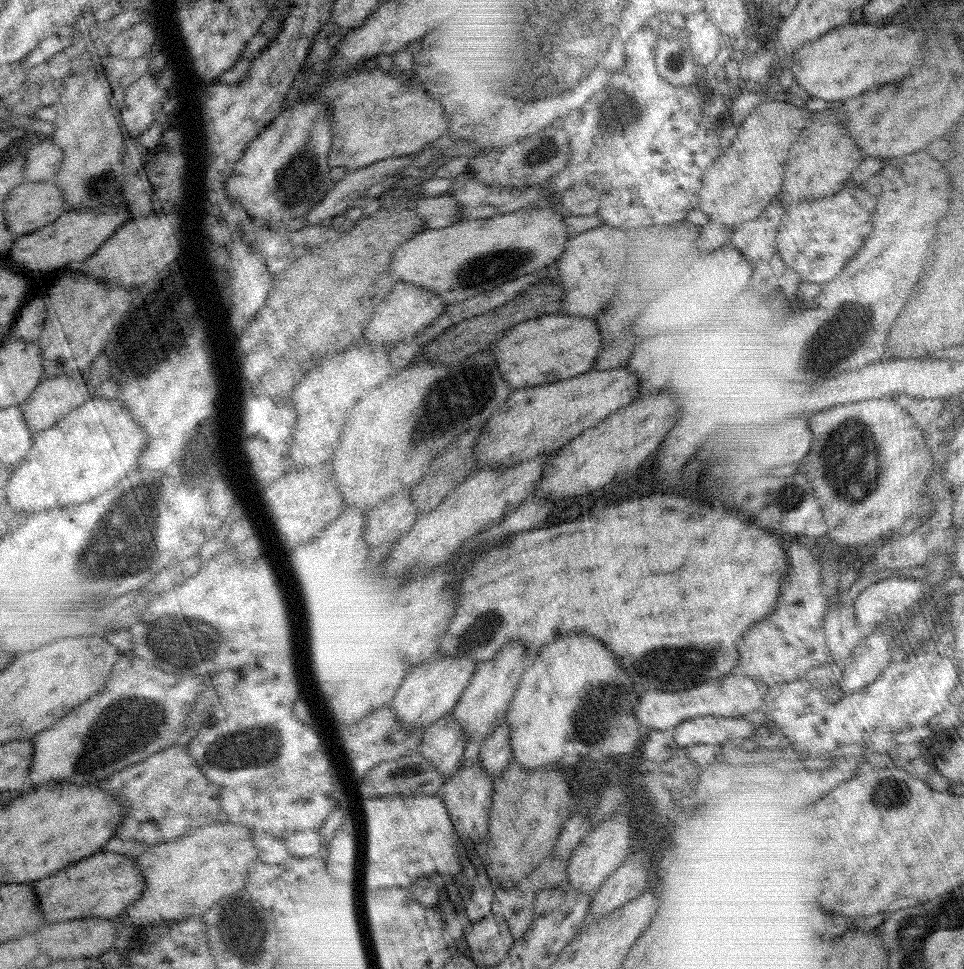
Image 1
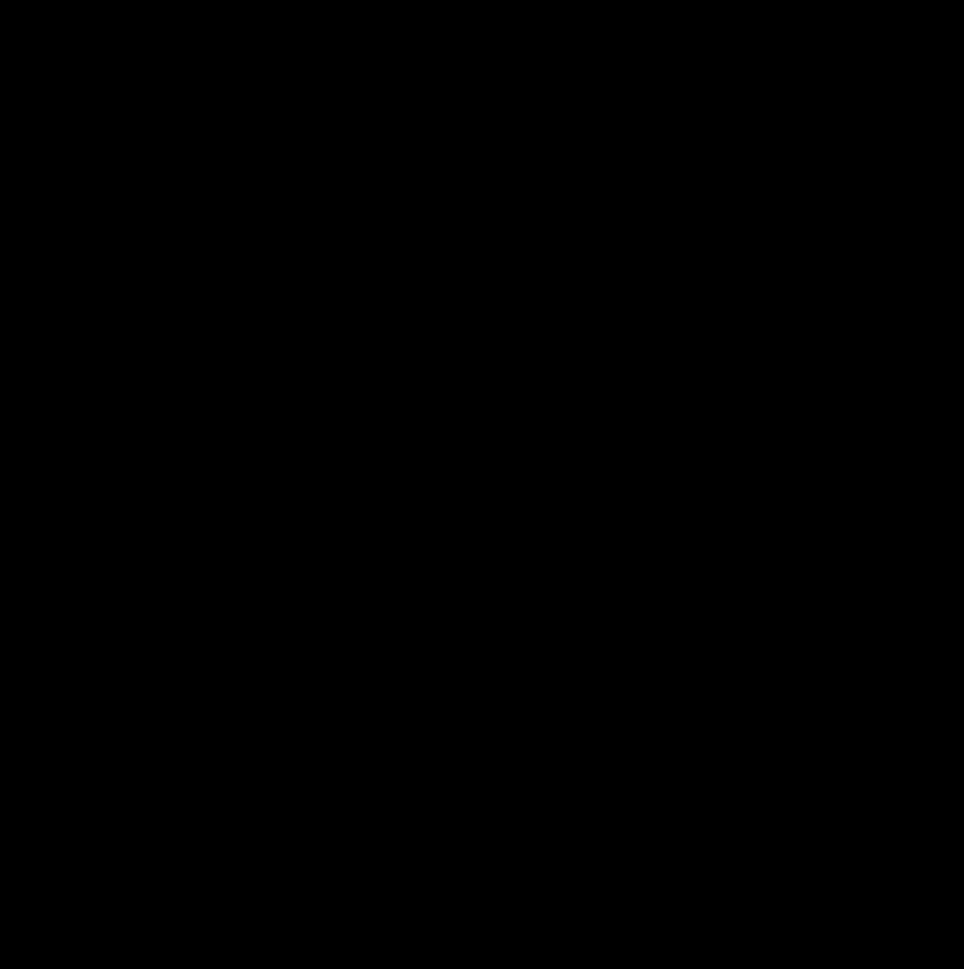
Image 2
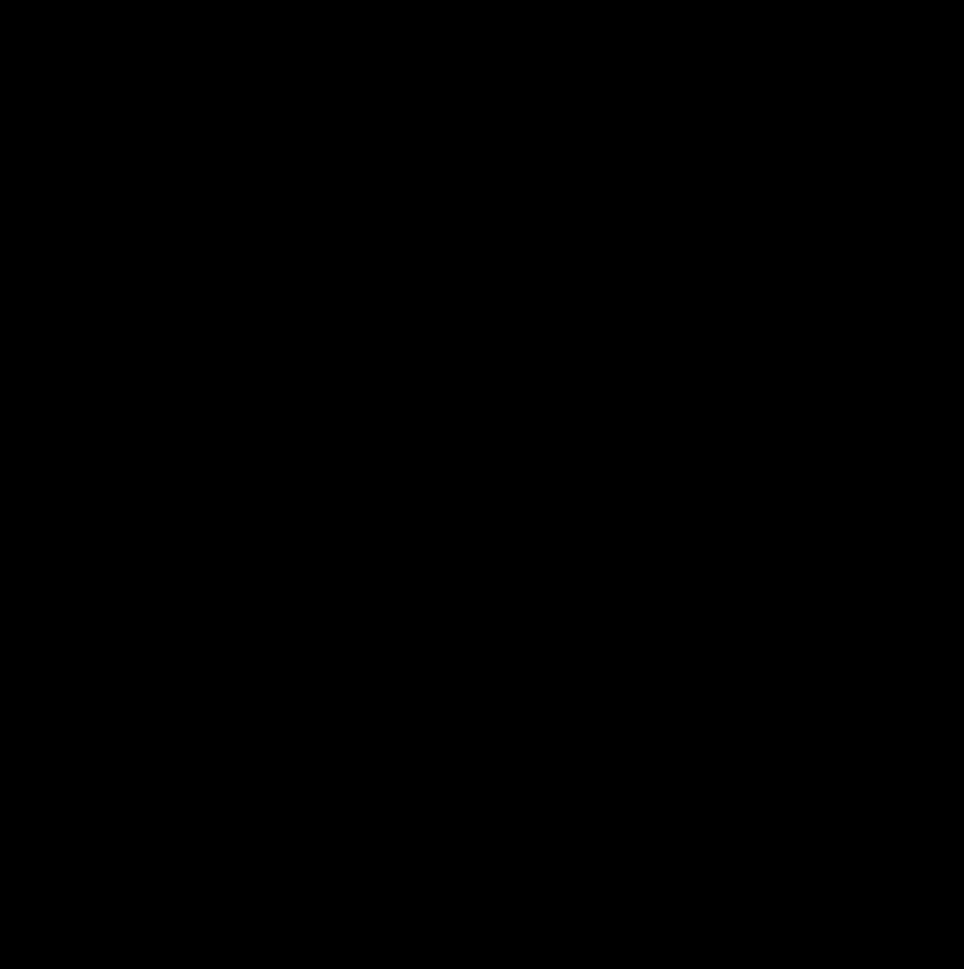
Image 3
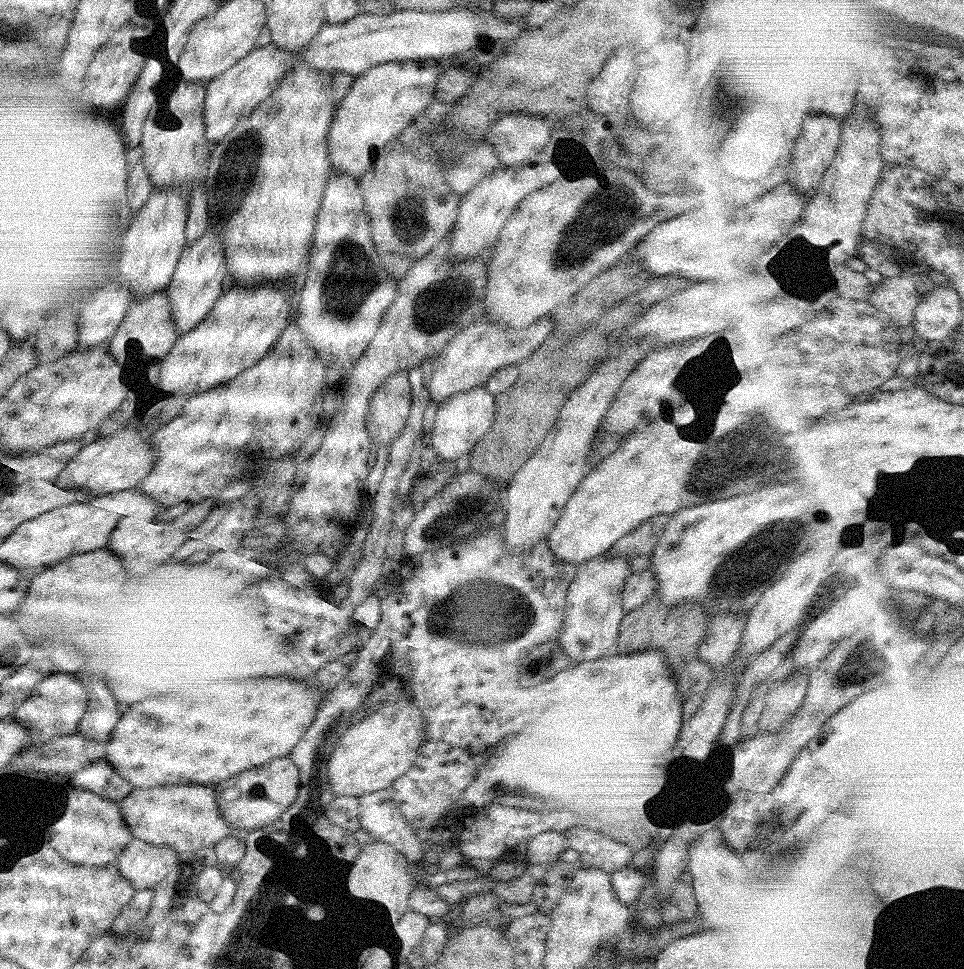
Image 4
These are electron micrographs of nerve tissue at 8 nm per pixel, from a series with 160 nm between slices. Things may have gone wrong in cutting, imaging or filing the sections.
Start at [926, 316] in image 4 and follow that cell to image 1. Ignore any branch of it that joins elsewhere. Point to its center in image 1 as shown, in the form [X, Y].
[788, 441]

